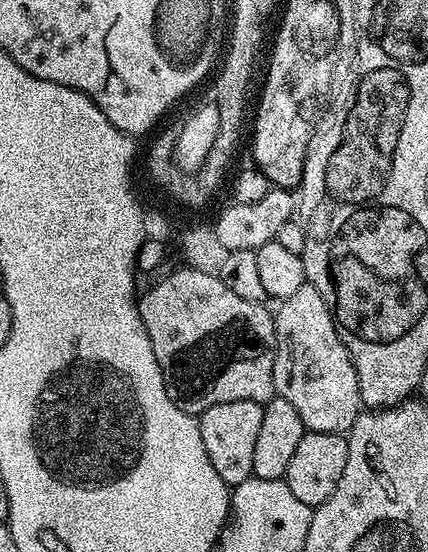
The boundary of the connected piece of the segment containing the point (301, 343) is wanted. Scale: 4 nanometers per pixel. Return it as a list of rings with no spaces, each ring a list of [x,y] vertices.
[[[304,285],[298,292],[283,299],[275,307],[276,319],[276,355],[274,356],[274,388],[281,398],[290,400],[294,408],[298,408],[298,416],[302,416],[305,431],[330,432],[331,434],[347,435],[354,420],[362,413],[362,403],[358,392],[358,376],[352,363],[346,344],[336,331],[332,319],[332,309],[318,292],[318,288]]]

